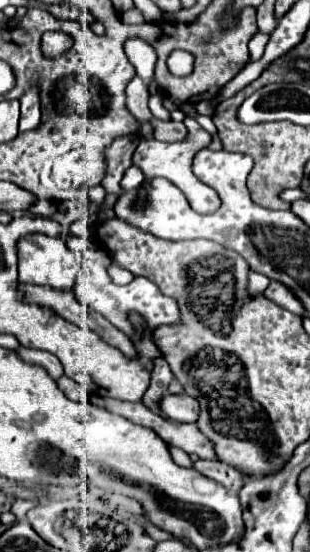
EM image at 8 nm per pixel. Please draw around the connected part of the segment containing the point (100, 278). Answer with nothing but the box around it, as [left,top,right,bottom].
[74,262,180,342]

